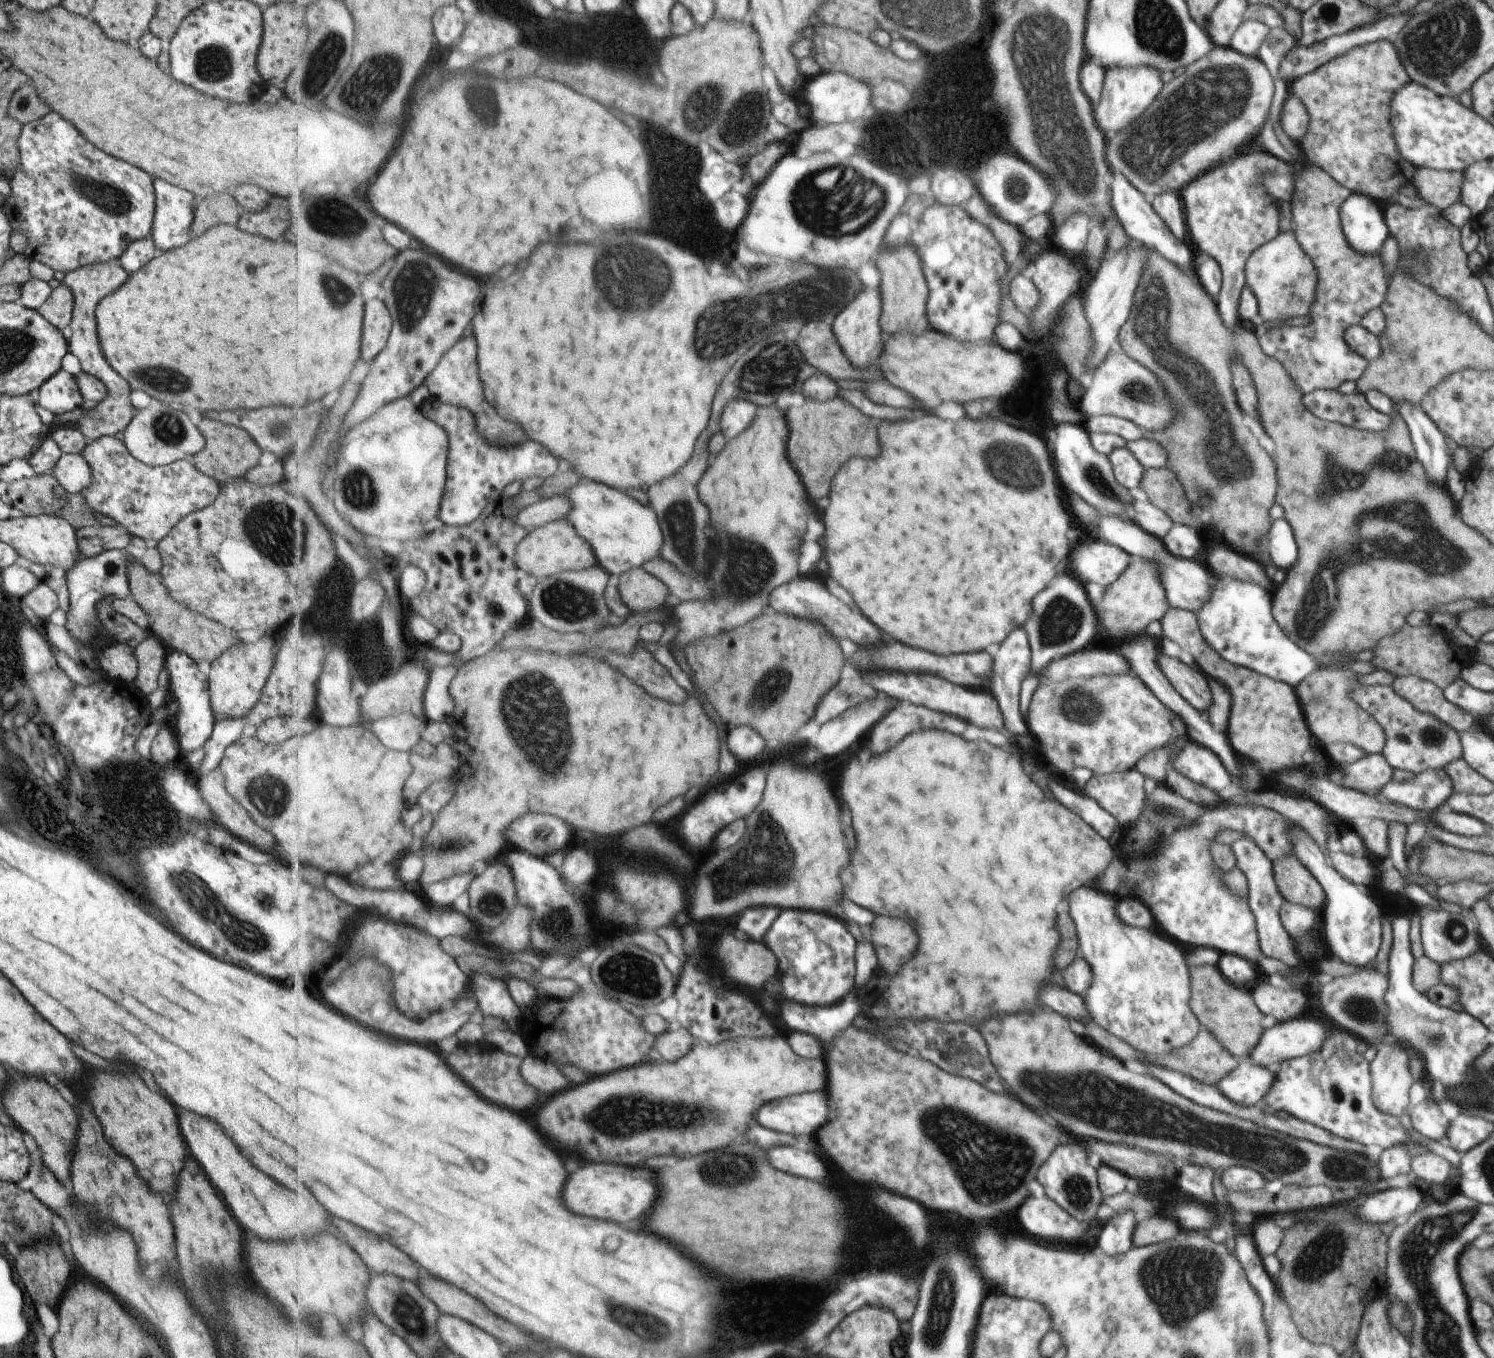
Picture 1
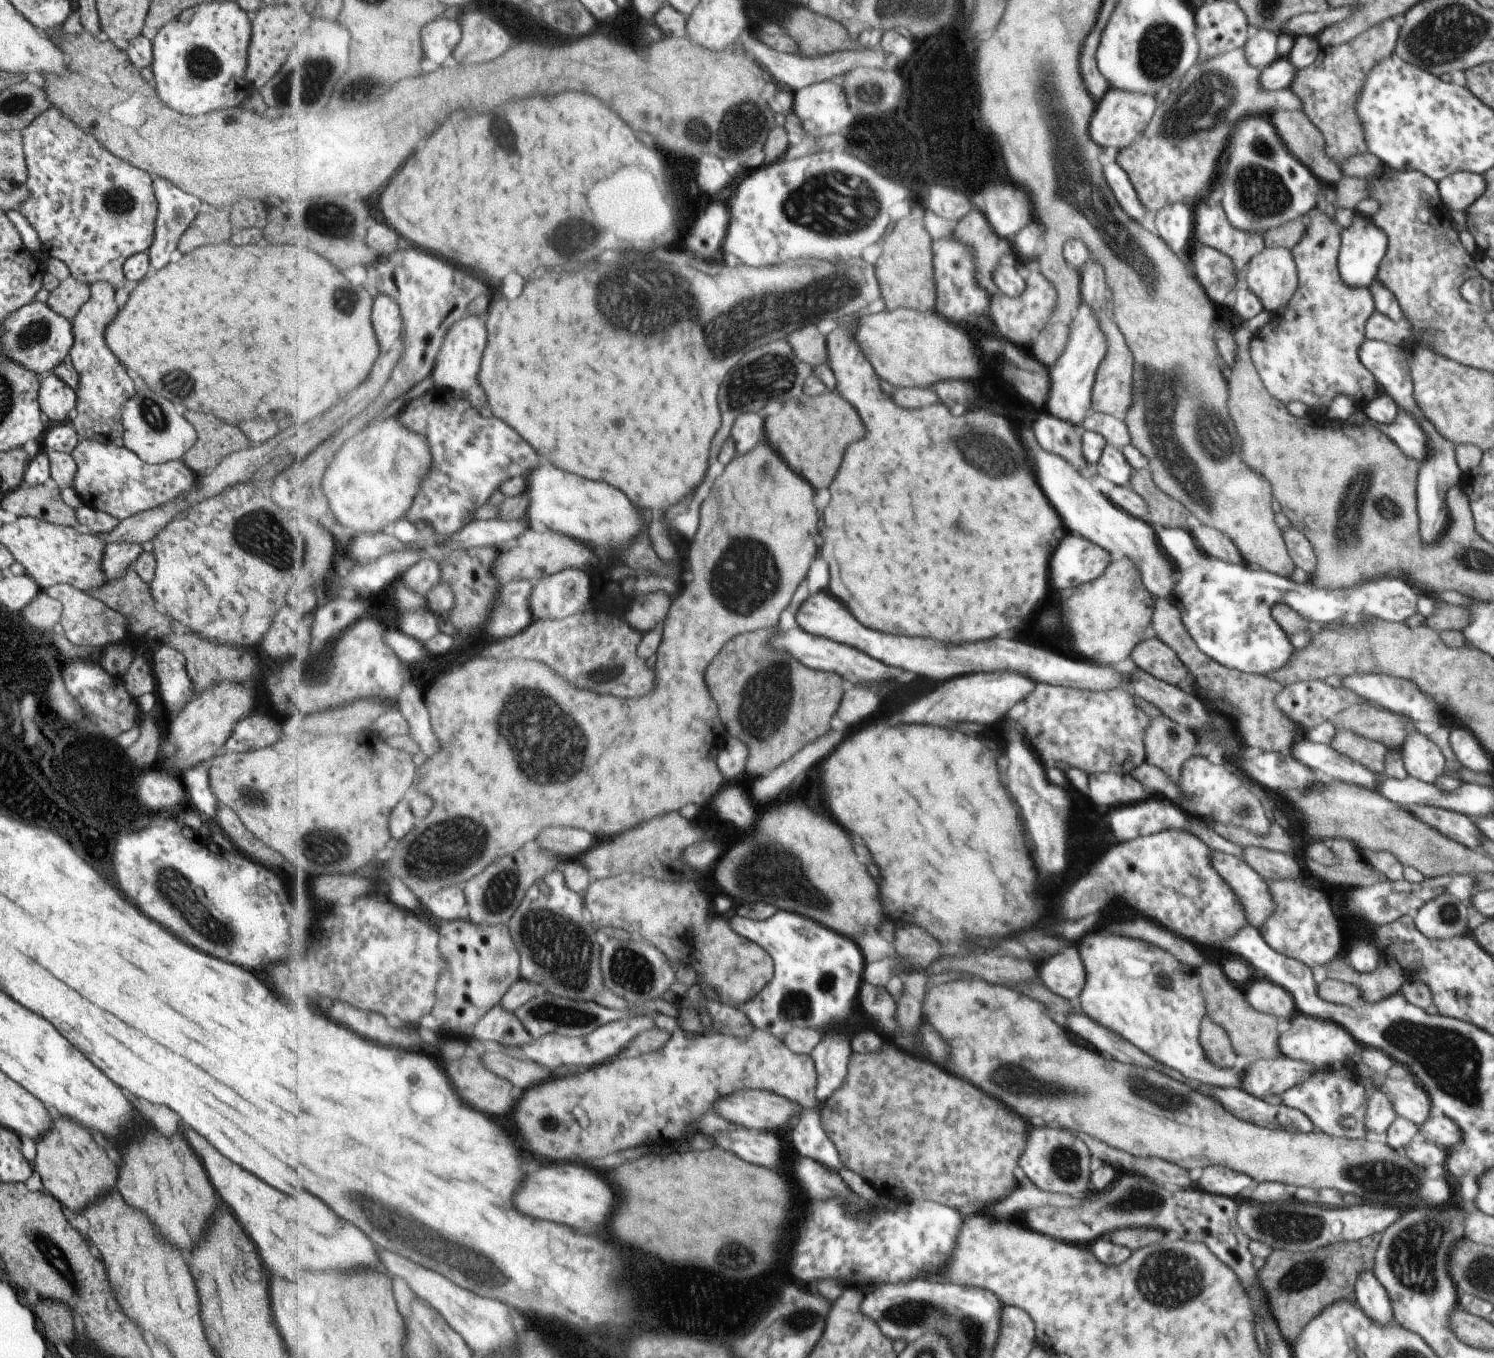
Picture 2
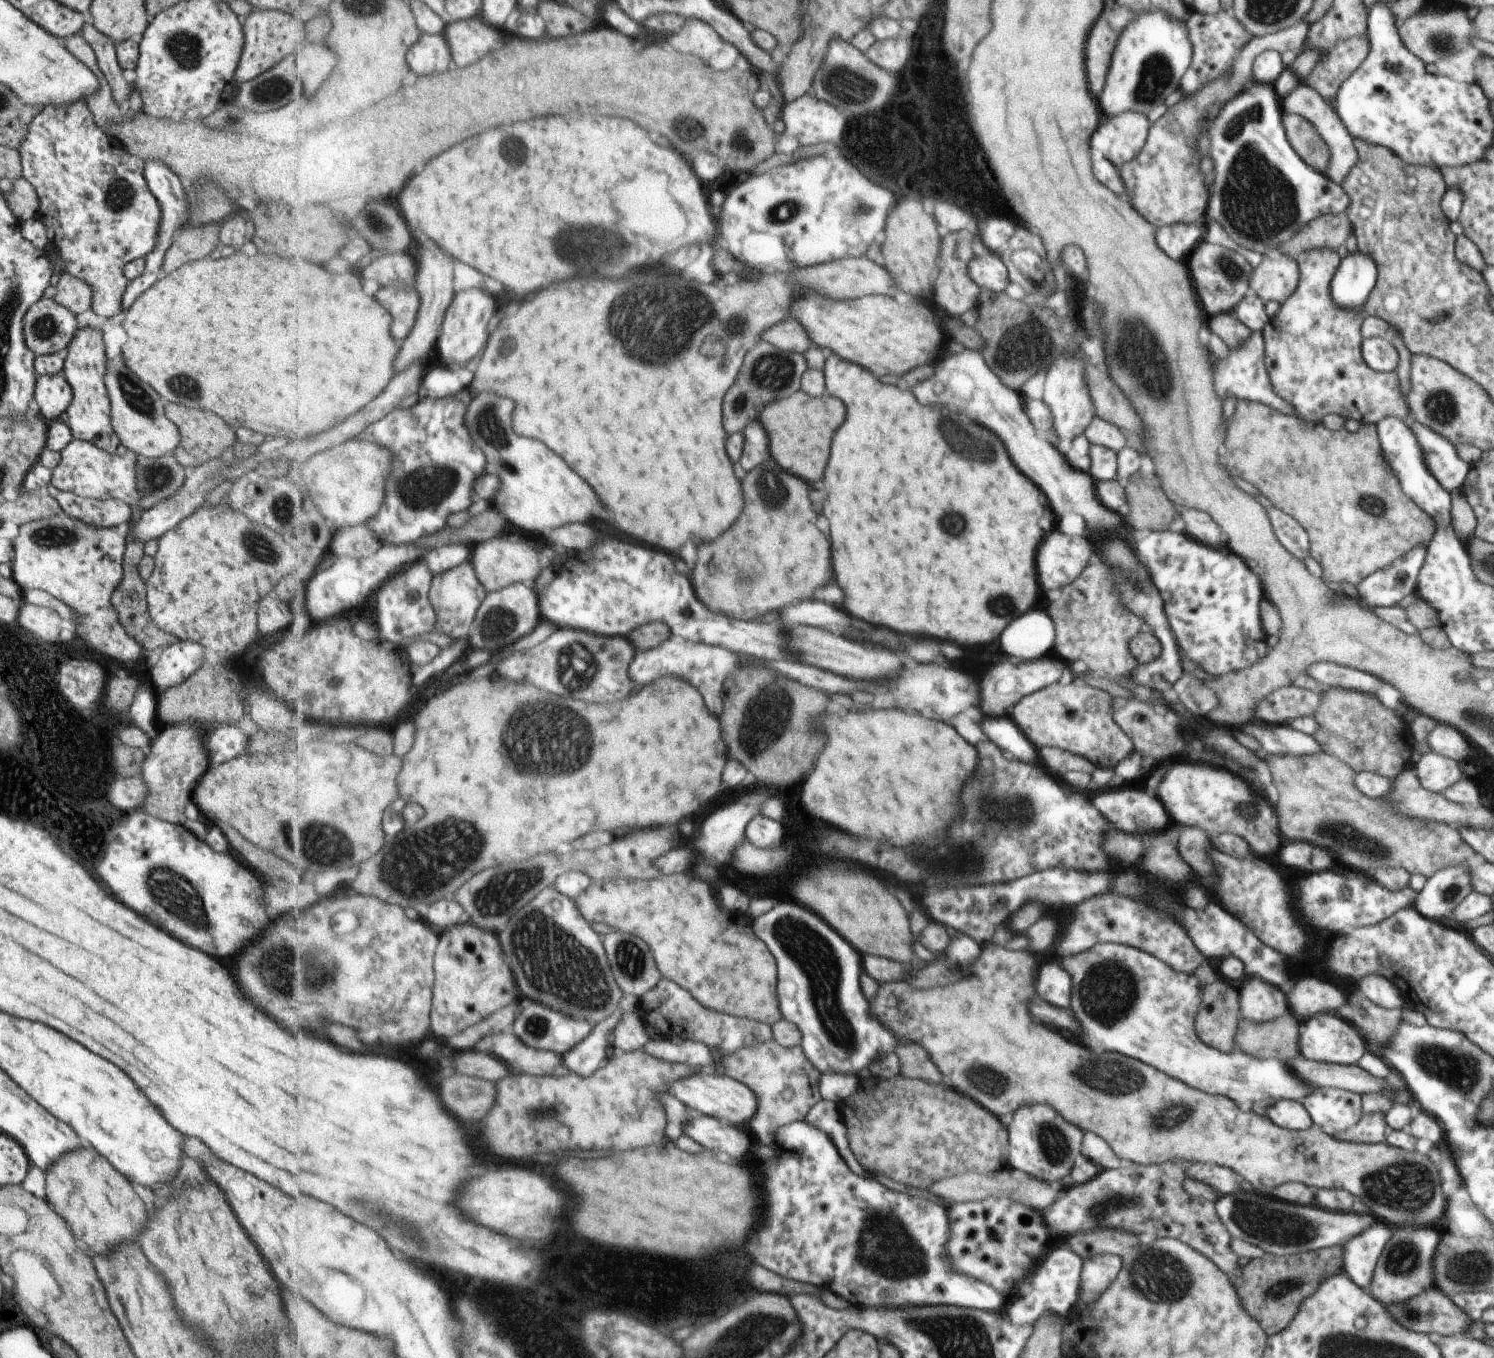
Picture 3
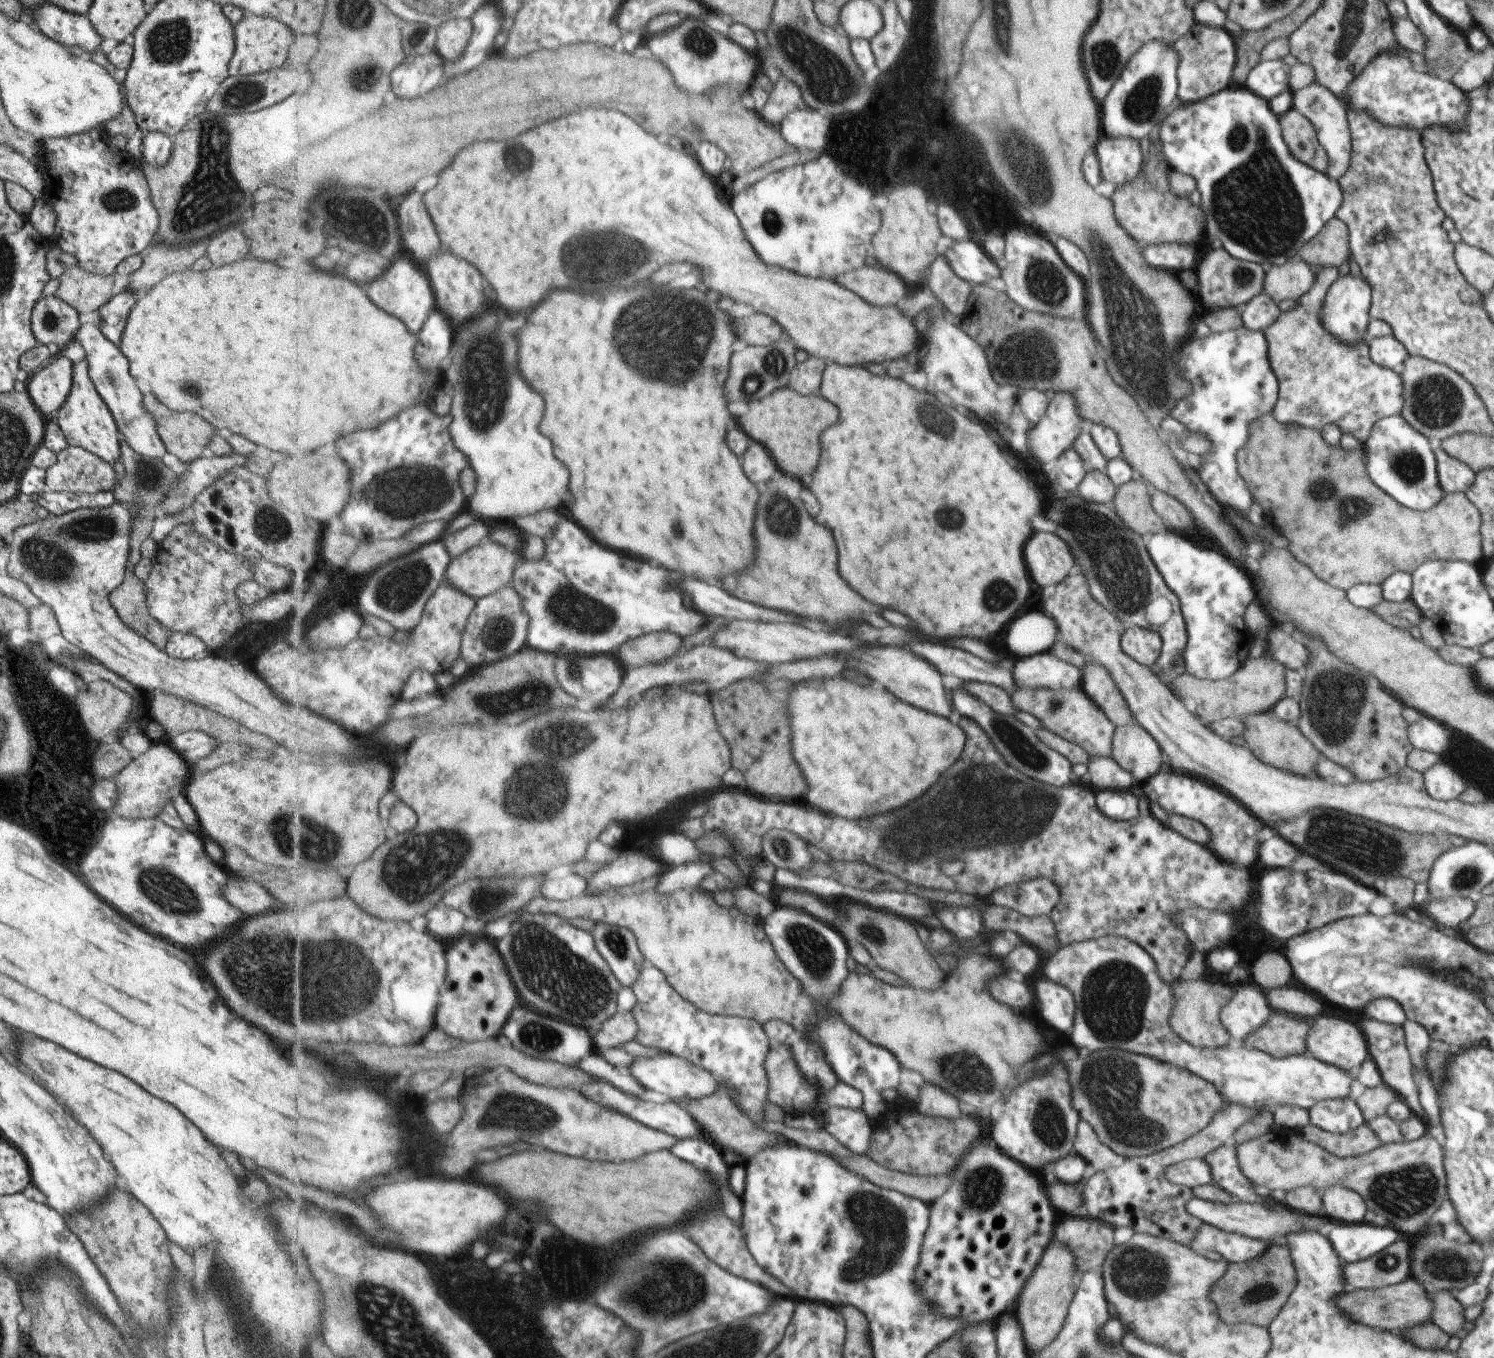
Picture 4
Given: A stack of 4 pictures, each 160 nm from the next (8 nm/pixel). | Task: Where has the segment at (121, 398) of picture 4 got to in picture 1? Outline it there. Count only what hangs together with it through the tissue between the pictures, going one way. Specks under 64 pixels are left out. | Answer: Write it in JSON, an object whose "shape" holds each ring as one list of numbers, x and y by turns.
{"shape":[[153,398,147,406,136,411,122,433,122,443,129,454,150,467,168,465,181,459,190,460,196,452,204,448,203,435,183,412,173,410,171,406,165,406]]}

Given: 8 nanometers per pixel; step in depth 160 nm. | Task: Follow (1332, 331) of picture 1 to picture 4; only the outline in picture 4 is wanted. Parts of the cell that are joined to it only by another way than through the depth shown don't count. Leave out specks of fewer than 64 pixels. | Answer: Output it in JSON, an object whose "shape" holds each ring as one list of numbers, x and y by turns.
{"shape":[[1326,266,1313,268,1314,279,1310,289,1307,289,1303,296,1295,299,1295,306,1292,309,1281,311,1277,318,1263,330,1268,345,1268,362,1279,383,1275,408,1271,413,1280,423,1295,423,1320,431,1325,425,1333,423,1343,434,1352,434,1359,443,1363,444,1368,440,1372,426,1377,421,1383,417,1400,414,1405,401,1404,382,1396,371,1380,367,1372,361,1365,340,1349,346,1334,339,1331,333,1324,330,1320,323,1320,309,1328,289,1338,277,1337,268]]}

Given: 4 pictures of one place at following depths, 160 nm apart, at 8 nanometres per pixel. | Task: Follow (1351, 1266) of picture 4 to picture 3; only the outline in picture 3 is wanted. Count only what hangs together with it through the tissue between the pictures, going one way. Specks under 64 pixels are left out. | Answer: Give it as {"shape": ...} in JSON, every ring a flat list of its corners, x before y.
{"shape":[[1399,1225,1390,1231,1390,1240,1379,1253,1367,1292,1382,1305,1399,1305,1417,1297,1422,1290,1435,1288,1433,1258,1443,1230]]}

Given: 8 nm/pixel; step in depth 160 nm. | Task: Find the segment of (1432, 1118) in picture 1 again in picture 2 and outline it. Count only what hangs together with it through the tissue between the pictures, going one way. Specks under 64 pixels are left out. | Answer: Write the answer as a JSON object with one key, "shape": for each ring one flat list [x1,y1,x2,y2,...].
{"shape":[[1375,1074,1373,1087,1386,1094,1397,1116,1412,1122,1418,1128,1428,1119,1431,1107,1429,1097,1412,1078,1398,1080]]}

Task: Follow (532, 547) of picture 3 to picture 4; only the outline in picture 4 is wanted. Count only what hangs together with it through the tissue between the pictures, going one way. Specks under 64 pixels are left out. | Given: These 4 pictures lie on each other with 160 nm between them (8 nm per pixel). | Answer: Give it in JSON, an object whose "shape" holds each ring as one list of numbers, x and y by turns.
{"shape":[[485,537,484,542,479,546,469,549,453,559,446,573,445,581,479,600,511,585,513,574,516,573,519,564,524,561,524,557,520,555,518,552,515,553,513,550,491,541,489,537]]}

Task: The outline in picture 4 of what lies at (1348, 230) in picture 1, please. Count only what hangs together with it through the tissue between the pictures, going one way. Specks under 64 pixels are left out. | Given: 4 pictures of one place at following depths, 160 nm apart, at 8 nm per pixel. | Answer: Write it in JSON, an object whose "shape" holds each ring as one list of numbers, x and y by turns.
{"shape":[[1347,273,1338,276,1328,289,1320,309,1320,323,1325,331,1334,336,1334,339,1351,346,1357,341,1365,340,1363,336,1365,327,1371,319,1368,315,1369,307,1370,286,1368,282,1361,275,1355,276]]}

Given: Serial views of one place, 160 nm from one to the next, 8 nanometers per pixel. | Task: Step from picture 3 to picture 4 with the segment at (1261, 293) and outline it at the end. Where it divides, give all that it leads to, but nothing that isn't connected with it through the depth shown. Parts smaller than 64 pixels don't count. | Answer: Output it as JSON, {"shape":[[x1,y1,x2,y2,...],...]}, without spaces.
{"shape":[[1294,258,1283,264,1271,265,1264,274,1263,290,1274,303,1284,299,1298,299,1310,289,1314,279,1314,268]]}

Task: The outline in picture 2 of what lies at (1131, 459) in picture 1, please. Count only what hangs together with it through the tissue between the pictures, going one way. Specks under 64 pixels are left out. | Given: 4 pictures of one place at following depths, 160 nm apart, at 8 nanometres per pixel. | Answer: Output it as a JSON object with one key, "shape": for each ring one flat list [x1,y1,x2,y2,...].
{"shape":[[1105,445,1096,462,1096,474,1117,486,1128,486,1133,470,1120,449]]}

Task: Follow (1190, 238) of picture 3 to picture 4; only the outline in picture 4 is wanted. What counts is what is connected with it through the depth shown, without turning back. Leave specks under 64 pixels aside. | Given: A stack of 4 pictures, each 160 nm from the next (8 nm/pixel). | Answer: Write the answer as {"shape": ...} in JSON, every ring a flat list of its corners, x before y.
{"shape":[[1159,243,1143,246,1142,255,1152,266,1173,272,1195,268,1197,263,1197,244]]}

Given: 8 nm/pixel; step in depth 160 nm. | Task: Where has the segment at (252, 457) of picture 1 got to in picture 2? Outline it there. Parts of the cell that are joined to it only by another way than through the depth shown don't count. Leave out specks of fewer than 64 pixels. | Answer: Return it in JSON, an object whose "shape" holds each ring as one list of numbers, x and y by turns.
{"shape":[[185,412,185,418,196,432,197,442,181,458,197,476,218,465,222,458,251,445,236,425,229,426,211,414]]}

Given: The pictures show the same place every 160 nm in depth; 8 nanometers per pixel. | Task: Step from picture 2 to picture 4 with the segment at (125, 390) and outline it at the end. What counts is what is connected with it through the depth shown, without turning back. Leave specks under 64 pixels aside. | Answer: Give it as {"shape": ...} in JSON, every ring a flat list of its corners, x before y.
{"shape":[[86,360,72,362,72,381,64,403,55,412,55,422,63,433,67,445,78,446,97,455,110,465,120,456,121,434,116,429,112,414,97,394,88,375]]}

